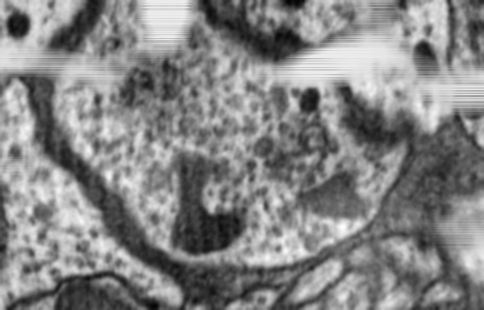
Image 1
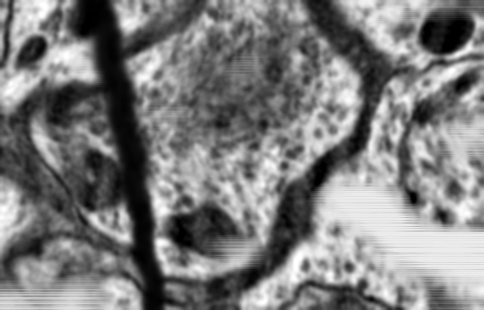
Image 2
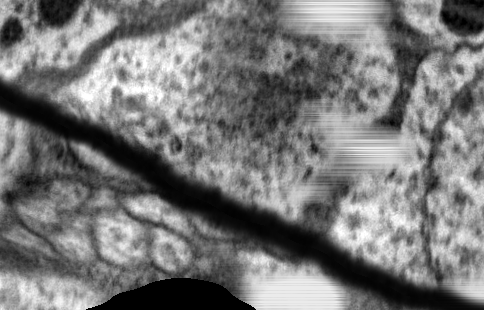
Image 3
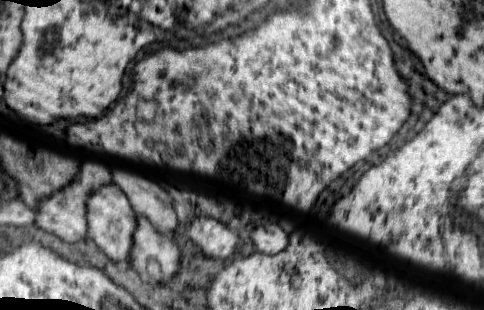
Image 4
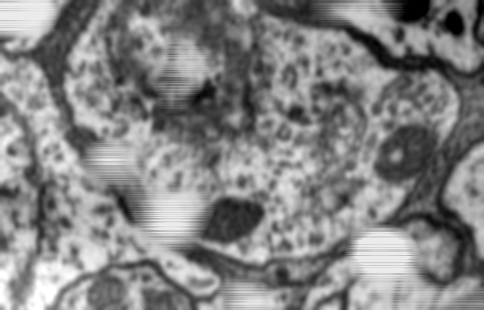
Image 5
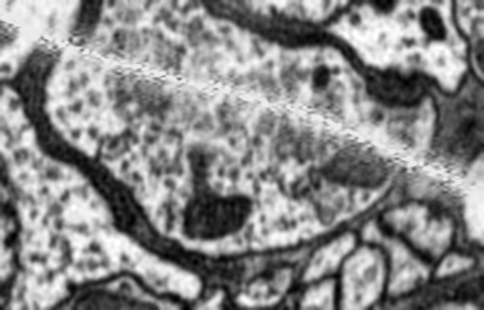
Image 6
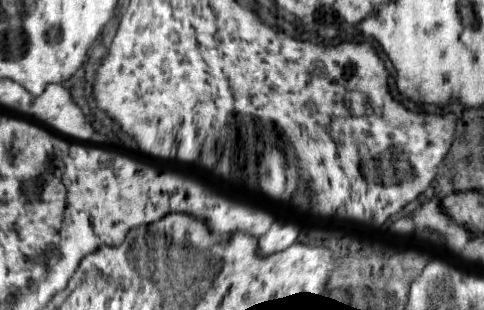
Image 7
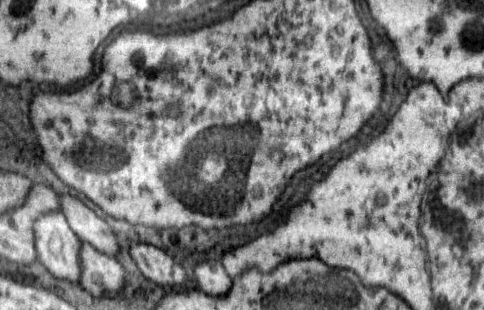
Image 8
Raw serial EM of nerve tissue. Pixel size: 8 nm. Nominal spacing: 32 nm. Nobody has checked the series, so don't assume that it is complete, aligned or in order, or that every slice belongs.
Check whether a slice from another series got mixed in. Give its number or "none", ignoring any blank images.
none

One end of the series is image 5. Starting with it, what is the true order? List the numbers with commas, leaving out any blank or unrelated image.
5, 3, 2, 6, 1, 7, 8, 4

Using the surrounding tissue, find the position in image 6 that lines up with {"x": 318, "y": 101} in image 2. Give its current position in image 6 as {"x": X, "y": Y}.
{"x": 87, "y": 96}

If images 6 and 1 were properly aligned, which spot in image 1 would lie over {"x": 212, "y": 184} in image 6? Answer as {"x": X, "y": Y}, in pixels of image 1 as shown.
{"x": 201, "y": 202}

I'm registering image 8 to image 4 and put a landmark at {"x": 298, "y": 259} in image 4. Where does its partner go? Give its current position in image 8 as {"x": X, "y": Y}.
{"x": 236, "y": 307}

